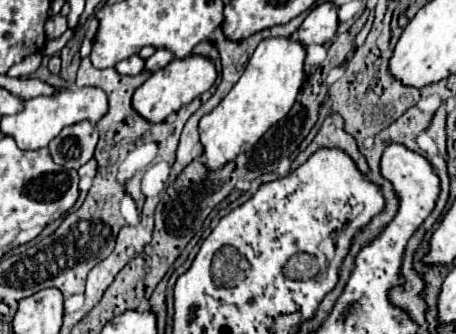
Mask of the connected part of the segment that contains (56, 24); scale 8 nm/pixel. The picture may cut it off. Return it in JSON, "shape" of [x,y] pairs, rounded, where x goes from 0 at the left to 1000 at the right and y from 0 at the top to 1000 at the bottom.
{"shape":[[[114,48],[105,66],[101,66],[101,114],[105,120],[123,120],[132,114],[140,96],[145,96],[145,54],[140,48]]]}

